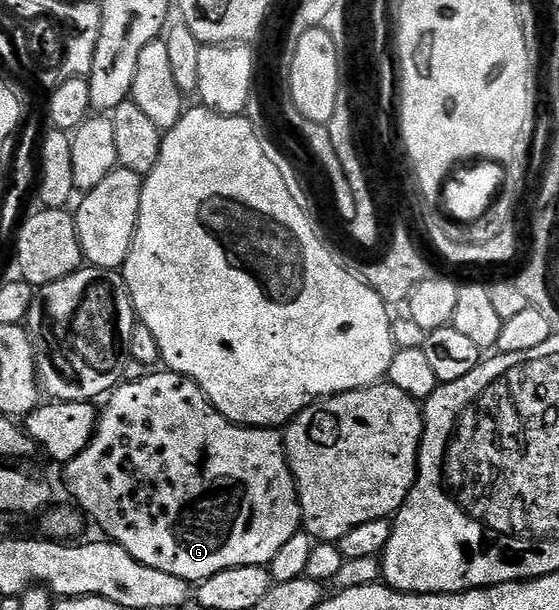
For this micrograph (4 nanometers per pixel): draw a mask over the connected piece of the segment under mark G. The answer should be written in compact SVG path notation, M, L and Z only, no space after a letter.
M173 372L147 373L144 380L122 382L105 399L106 407L101 407L98 415L98 428L94 437L72 461L65 463L66 486L75 498L77 509L87 519L90 518L103 530L109 541L123 546L140 564L148 564L148 568L160 568L160 572L172 572L172 576L180 576L186 582L197 584L206 578L216 576L216 572L224 572L228 568L241 566L269 567L272 556L280 552L280 547L299 533L302 526L302 509L298 503L298 489L286 462L284 438L277 429L259 428L257 426L239 426L237 422L229 422L219 410L210 403L206 394L191 378Z

